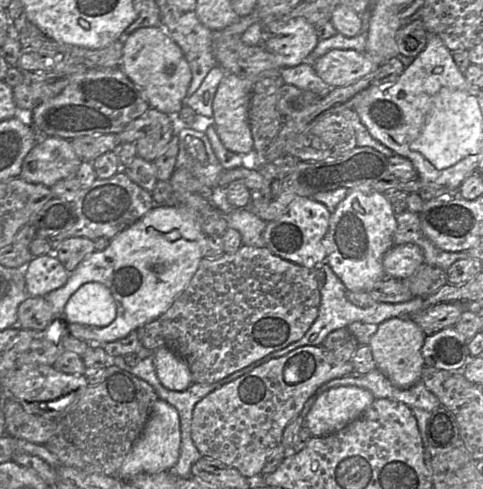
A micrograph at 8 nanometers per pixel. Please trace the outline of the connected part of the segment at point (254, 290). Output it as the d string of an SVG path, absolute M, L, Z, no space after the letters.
M242 245L234 254L224 253L217 259L203 258L189 285L174 301L171 307L159 318L144 325L134 332L137 333L138 339L144 348L154 352L158 348L165 347L180 356L189 366L193 383L212 384L228 377L238 370L249 366L250 364L262 359L263 357L270 355L273 352L279 351L300 340L316 320L319 311L319 305L320 289L315 268L301 266L282 259L279 256L273 254L267 247L257 248Z

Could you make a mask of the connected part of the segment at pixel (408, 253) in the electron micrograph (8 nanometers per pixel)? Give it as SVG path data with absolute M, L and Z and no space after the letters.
M415 244L394 245L383 257L386 278L404 280L425 262L422 250Z

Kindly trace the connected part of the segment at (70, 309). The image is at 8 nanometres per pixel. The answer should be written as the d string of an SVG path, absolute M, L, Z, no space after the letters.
M89 282L70 297L63 318L67 323L104 328L116 318L116 303L106 286Z

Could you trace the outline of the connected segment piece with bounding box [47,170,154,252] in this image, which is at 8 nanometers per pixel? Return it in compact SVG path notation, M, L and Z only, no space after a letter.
M123 170L109 179L96 179L89 188L81 189L77 200L70 203L74 203L76 221L70 229L47 239L53 252L67 238L83 237L93 241L108 238L111 240L143 218L154 207L151 193L131 181Z

